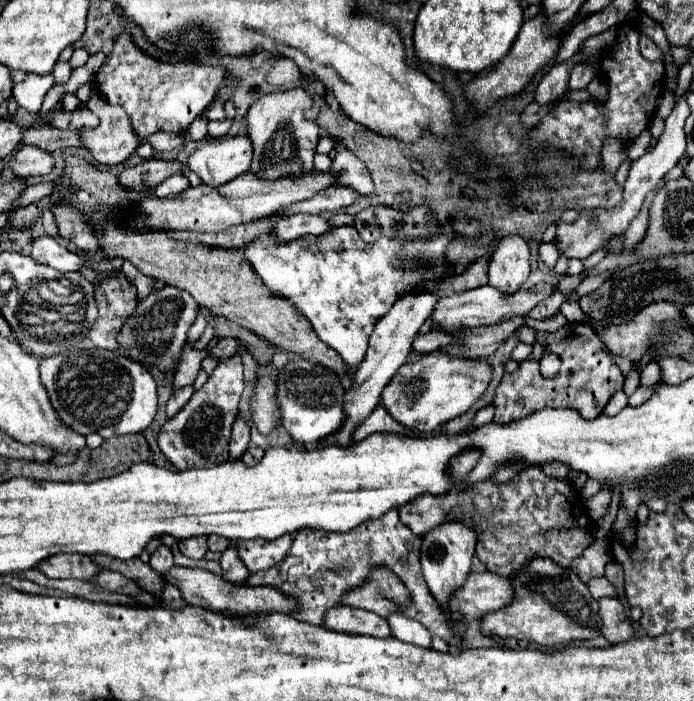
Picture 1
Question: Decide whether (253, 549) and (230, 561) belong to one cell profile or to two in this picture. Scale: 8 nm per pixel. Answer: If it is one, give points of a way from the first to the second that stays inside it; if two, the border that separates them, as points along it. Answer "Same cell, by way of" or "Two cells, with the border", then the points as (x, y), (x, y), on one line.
Two cells, with the border (238, 542), (240, 558), (252, 575)

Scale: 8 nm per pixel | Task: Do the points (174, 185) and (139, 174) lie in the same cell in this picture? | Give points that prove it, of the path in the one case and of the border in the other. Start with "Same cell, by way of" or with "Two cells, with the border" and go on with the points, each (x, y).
Two cells, with the border (148, 187), (161, 184), (164, 180), (166, 180), (166, 178), (169, 178), (170, 176), (186, 174)

